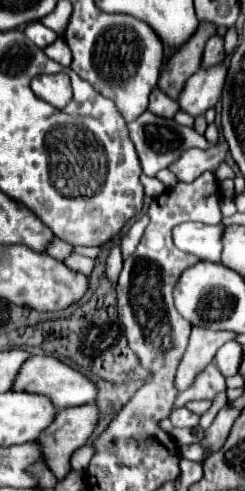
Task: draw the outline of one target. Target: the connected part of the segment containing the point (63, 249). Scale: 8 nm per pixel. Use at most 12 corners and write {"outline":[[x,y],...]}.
{"outline":[[53,237],[47,245],[47,255],[53,259],[65,259],[73,253],[69,243]]}

